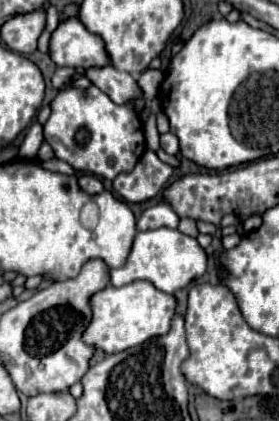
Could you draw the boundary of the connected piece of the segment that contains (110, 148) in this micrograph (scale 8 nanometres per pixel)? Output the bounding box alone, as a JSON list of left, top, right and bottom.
[43,85,147,179]

